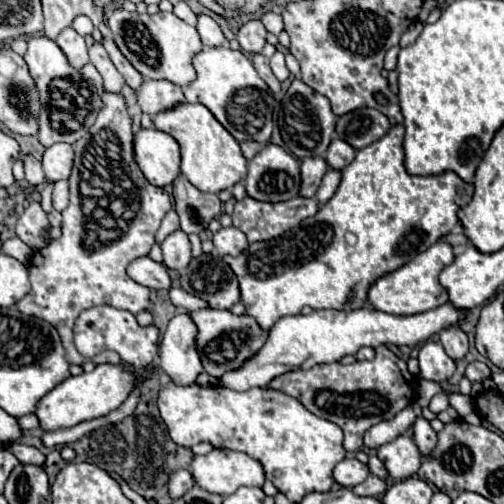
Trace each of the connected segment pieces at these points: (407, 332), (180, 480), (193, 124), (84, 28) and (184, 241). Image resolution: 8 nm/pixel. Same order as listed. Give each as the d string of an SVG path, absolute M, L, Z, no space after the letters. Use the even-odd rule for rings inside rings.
M442 304L436 310L428 310L414 316L392 316L386 312L358 308L358 310L314 310L310 316L286 316L280 318L272 330L268 332L268 340L264 346L250 356L240 368L228 370L220 382L230 390L250 390L250 388L266 388L272 378L292 372L292 370L308 370L316 364L338 362L346 354L356 354L362 346L380 346L380 344L396 344L396 346L416 346L438 334L442 328L452 326L458 318L462 318L462 310L454 310L450 304Z
M188 470L172 472L170 478L168 478L168 494L170 494L170 498L174 498L174 500L180 498L192 484L194 484L194 478L192 478L192 474Z
M180 102L170 110L162 110L152 116L154 128L170 134L182 152L182 174L202 192L220 192L232 188L246 178L246 158L240 152L240 144L224 130L224 126L202 104Z
M78 16L78 18L72 22L72 28L74 28L80 36L88 36L88 34L92 34L92 30L94 30L90 18L86 18L86 16Z
M176 230L162 242L162 254L164 254L164 266L170 270L184 270L192 258L190 254L190 240L186 232Z

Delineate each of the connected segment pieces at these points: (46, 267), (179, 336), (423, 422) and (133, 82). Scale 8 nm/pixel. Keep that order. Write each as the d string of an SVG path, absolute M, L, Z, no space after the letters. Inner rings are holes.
M106 92L102 94L102 102L104 106L94 126L74 142L74 150L70 144L54 144L44 152L42 168L46 180L56 182L70 176L70 204L62 212L62 236L34 252L28 264L32 290L16 304L22 314L42 318L58 330L70 364L84 364L88 360L76 350L72 338L74 320L82 310L112 306L128 310L134 316L150 310L150 290L132 282L126 276L126 266L150 252L164 214L172 210L168 192L152 186L134 162L132 120L122 94Z
M188 314L170 320L160 344L160 368L178 386L192 386L202 372L202 362L194 346L194 322Z
M418 416L414 420L412 430L414 430L414 442L416 442L416 446L420 448L420 452L424 456L428 456L430 450L436 446L436 432L430 428L430 422L424 416Z
M108 36L108 38L104 38L102 40L102 44L104 44L104 48L106 48L106 52L110 54L110 60L112 60L112 64L116 66L116 70L124 76L124 80L126 80L126 84L130 86L130 88L134 88L134 90L138 90L138 86L142 84L142 76L140 76L140 72L122 56L122 52L118 50L118 46L114 44L114 40Z

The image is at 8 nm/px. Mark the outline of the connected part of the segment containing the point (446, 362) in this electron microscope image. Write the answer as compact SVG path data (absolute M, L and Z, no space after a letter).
M426 342L420 348L420 378L432 382L444 382L456 372L454 360L444 352L440 342Z

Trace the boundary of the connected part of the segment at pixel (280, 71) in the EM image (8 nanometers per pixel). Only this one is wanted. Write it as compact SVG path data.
M276 52L276 54L270 58L270 66L272 66L274 76L276 76L280 82L284 82L284 80L290 76L290 70L288 70L286 64L284 64L284 54L282 54L282 52Z

